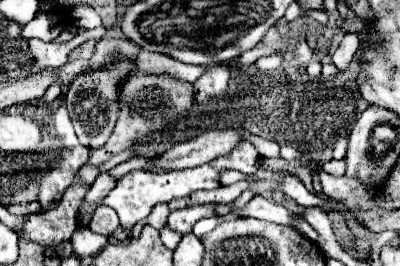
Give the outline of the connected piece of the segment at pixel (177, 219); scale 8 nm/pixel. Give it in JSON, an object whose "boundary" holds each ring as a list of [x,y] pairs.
{"boundary":[[[200,204],[200,206],[190,206],[190,208],[182,208],[182,210],[174,210],[168,216],[168,226],[178,232],[178,234],[188,234],[192,232],[192,226],[200,220],[200,218],[208,218],[214,214],[218,204]]]}

